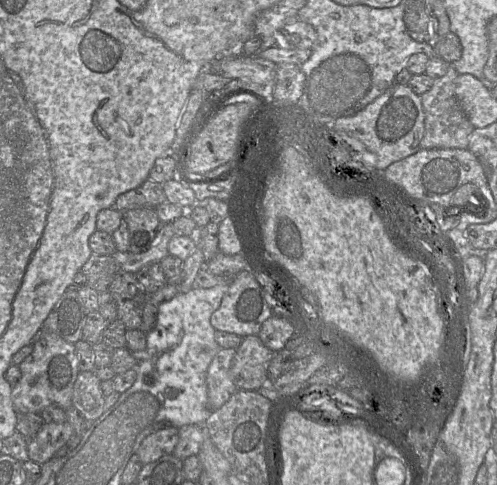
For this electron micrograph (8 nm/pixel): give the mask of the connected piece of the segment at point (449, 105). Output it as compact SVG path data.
M448 65L447 73L443 77L434 79L431 89L420 96L425 121L425 133L420 142L420 149L468 149L469 138L475 128L455 95L458 75L455 68Z

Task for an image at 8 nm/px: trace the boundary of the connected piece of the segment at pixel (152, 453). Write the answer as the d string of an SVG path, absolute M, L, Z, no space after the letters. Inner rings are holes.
M168 427L148 435L140 444L137 454L143 465L172 454L179 441L179 428Z

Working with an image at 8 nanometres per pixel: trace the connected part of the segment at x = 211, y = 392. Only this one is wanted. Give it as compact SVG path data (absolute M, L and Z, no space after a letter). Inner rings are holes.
M221 348L209 365L206 383L208 408L216 411L238 390L232 378L230 367L236 353L234 348Z

